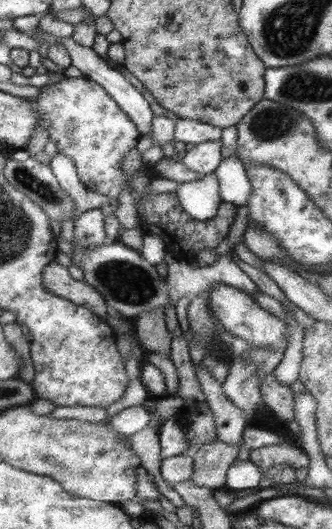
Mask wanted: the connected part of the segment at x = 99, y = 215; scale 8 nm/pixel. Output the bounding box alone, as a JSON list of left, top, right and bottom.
[72,209,104,246]

